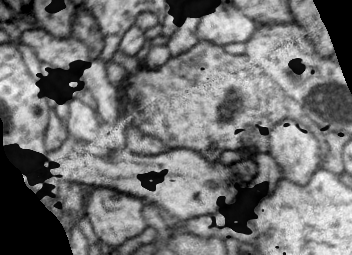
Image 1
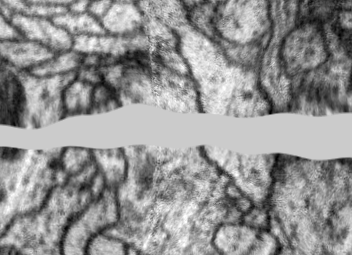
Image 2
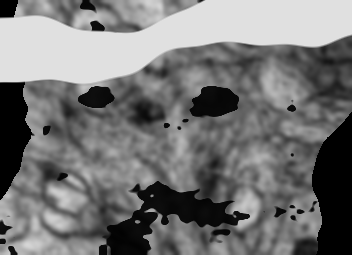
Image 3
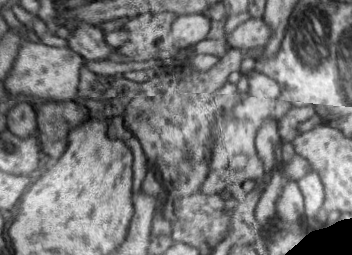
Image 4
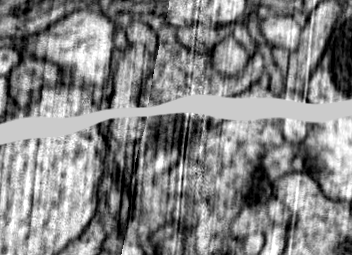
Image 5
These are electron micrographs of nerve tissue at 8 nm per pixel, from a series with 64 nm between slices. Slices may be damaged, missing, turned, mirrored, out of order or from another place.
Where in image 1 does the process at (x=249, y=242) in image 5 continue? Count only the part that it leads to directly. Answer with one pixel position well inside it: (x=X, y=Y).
(x=223, y=24)

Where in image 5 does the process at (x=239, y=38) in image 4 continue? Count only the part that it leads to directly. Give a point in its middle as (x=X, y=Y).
(x=276, y=28)

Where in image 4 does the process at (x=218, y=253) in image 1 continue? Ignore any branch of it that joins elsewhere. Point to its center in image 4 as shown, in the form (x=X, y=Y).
(x=54, y=121)

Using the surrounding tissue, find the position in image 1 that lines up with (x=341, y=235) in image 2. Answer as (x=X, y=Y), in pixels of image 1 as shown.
(x=313, y=247)

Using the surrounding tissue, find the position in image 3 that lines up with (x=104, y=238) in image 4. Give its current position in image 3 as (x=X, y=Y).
(x=140, y=5)

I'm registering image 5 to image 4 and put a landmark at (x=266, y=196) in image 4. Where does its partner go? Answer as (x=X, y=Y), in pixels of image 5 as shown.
(x=228, y=229)

